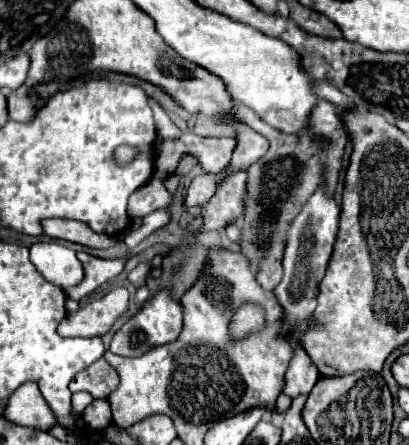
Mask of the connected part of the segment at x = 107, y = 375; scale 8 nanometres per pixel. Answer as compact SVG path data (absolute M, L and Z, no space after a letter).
M100 358L86 370L78 372L70 382L70 392L90 392L94 398L106 398L118 386L118 372Z

